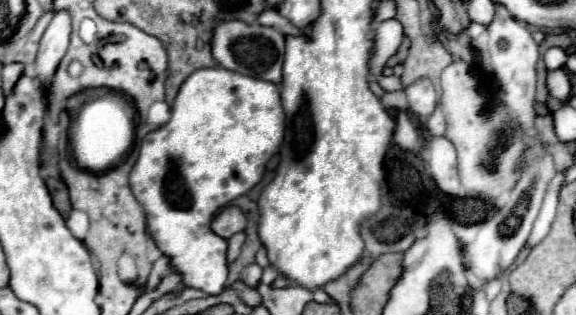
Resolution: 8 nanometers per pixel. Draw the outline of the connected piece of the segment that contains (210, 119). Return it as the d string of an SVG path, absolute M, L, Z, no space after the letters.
M213 66L199 68L185 78L171 106L169 122L143 138L139 158L129 174L129 184L145 210L147 230L161 254L171 256L171 266L183 276L185 286L201 288L207 294L219 294L223 290L227 280L227 240L215 236L209 224L219 208L247 194L263 178L269 158L281 148L283 132L285 112L279 98L279 84Z

